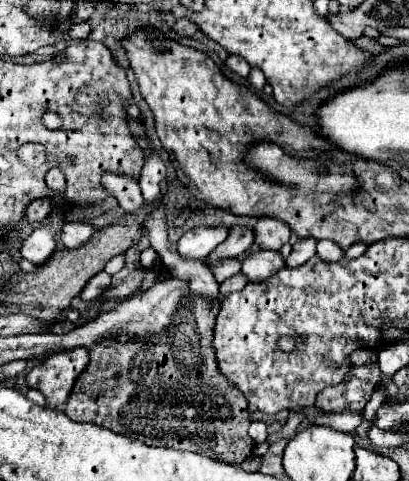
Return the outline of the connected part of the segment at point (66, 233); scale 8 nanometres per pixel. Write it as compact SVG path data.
M69 221L61 229L61 241L63 241L65 247L79 247L85 241L89 241L93 231L95 231L93 225L79 223L79 221Z

